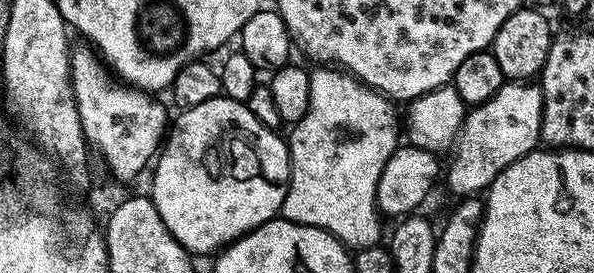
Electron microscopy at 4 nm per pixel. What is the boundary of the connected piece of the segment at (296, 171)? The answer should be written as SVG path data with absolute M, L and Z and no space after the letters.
M318 66L310 72L310 105L308 114L300 118L300 122L293 125L291 136L288 136L288 147L290 150L290 189L286 191L286 197L282 203L281 215L285 219L296 222L297 224L307 224L323 228L325 232L330 232L337 240L341 240L347 249L357 250L377 245L382 239L382 224L380 211L377 204L377 183L380 182L381 171L384 170L385 163L388 162L390 155L400 144L398 139L398 116L394 113L395 105L387 96L382 95L374 88L369 88L362 81L356 79L345 70L339 70L334 66Z

